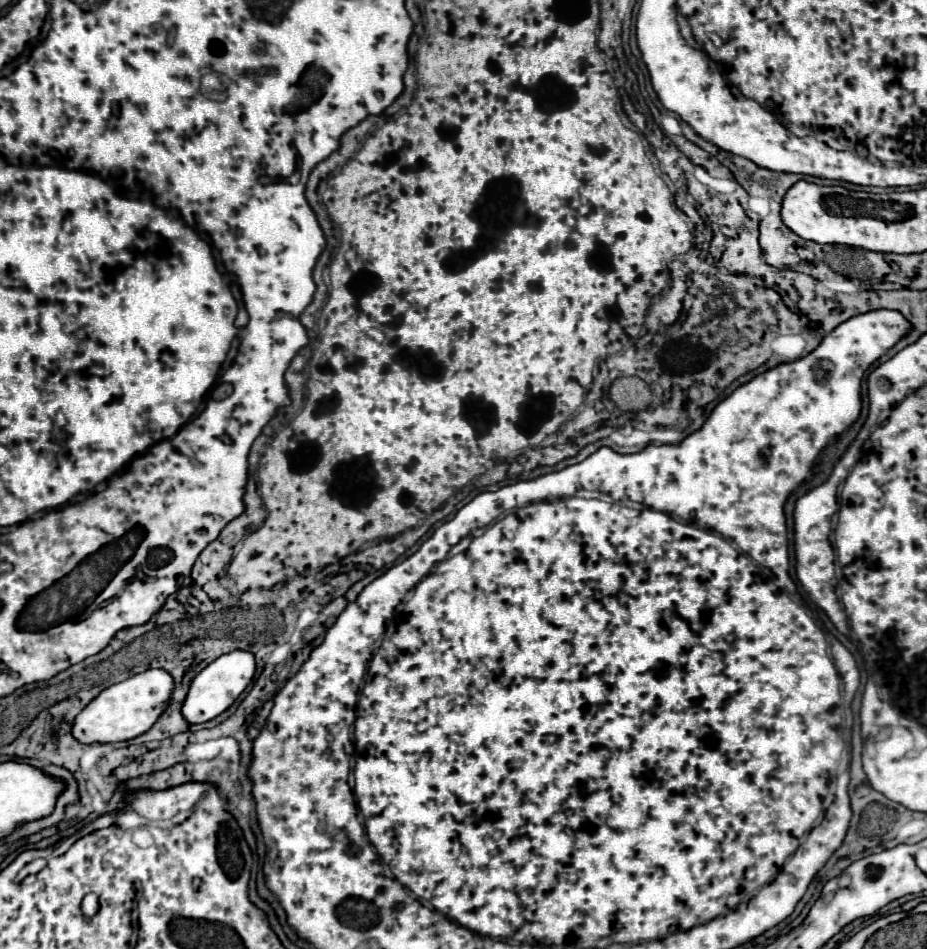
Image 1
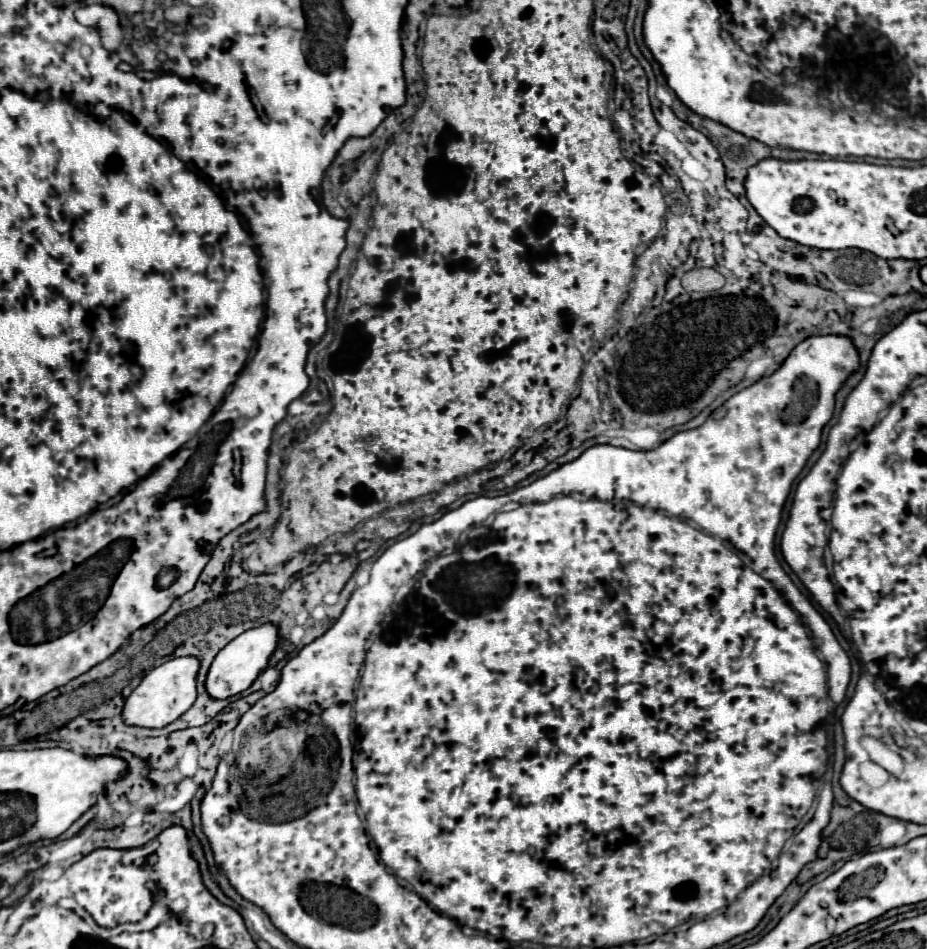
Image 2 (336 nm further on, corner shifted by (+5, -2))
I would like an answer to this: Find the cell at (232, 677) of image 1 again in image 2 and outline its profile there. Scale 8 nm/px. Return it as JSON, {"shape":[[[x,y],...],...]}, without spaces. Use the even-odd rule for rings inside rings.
{"shape":[[[264,624],[260,628],[246,630],[244,634],[234,638],[226,648],[222,648],[222,652],[218,652],[218,656],[214,658],[214,662],[208,670],[208,676],[206,676],[206,692],[210,694],[210,698],[224,700],[224,698],[244,692],[256,680],[260,670],[264,670],[268,666],[268,658],[274,652],[276,642],[278,642],[276,626]]]}

